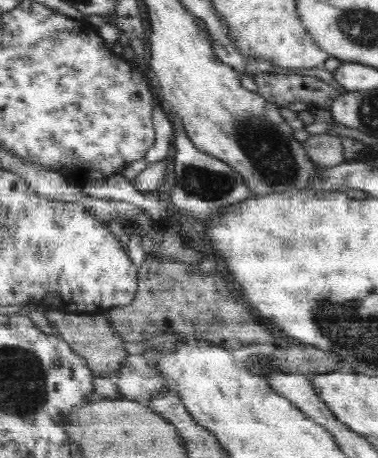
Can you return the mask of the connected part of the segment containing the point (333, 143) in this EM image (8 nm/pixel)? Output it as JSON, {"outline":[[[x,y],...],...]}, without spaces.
{"outline":[[[333,133],[309,134],[307,142],[302,145],[306,148],[309,158],[320,167],[334,167],[346,161],[341,138]]]}

